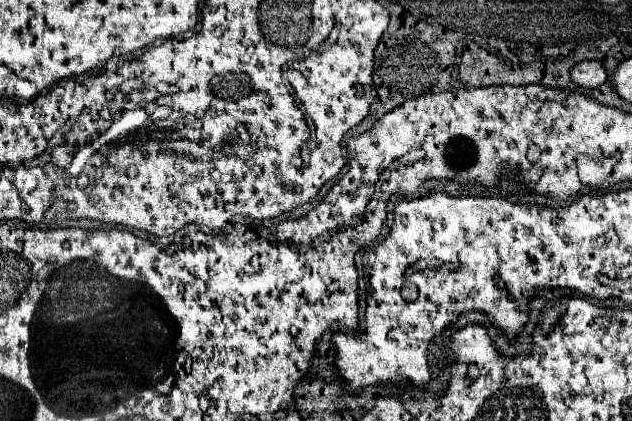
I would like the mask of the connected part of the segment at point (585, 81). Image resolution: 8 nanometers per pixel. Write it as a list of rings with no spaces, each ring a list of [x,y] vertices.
[[[581,61],[575,67],[571,67],[569,77],[575,85],[583,87],[583,89],[593,89],[599,87],[601,83],[607,81],[607,73],[601,67],[601,63],[593,63],[593,61]]]

